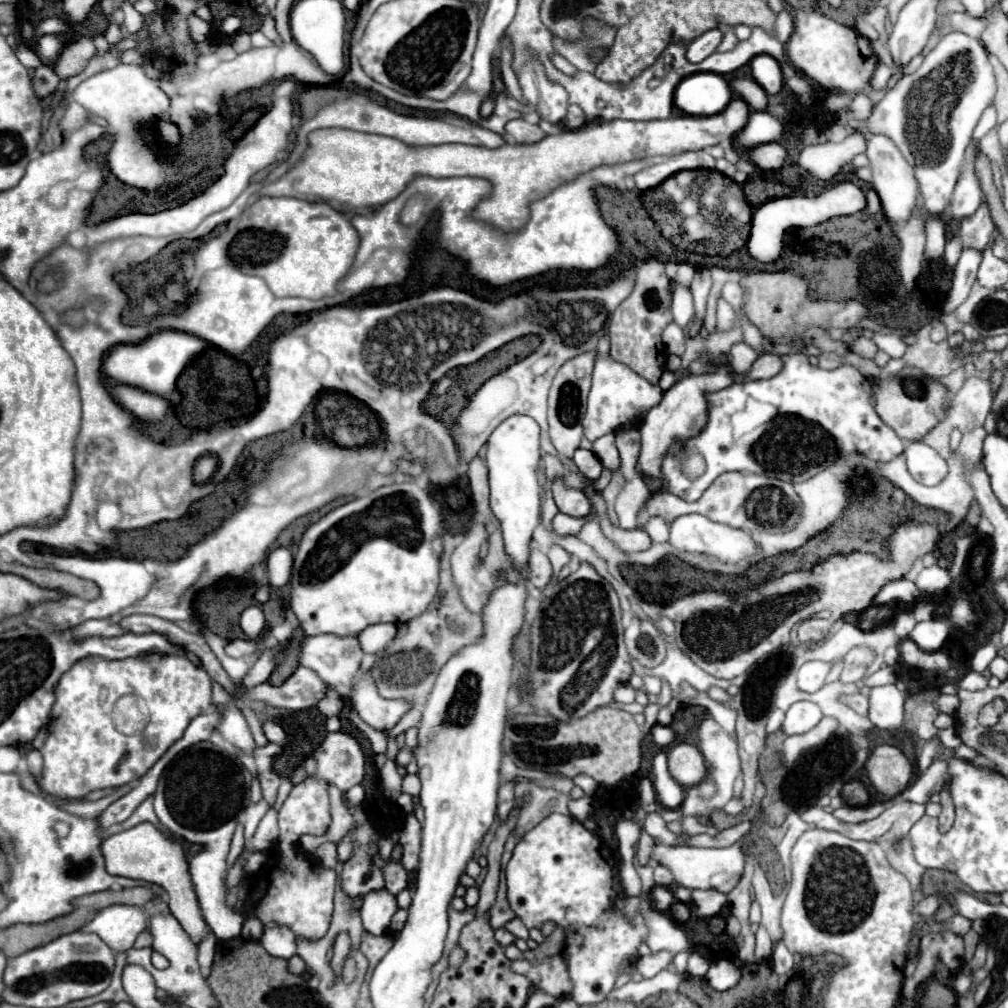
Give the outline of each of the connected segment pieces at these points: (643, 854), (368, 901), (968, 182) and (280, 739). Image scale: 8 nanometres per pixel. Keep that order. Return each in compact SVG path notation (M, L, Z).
M643 833L637 845L637 859L641 865L647 865L651 861L651 847L655 847L655 839L649 833Z
M387 889L371 891L371 895L365 895L361 907L363 929L369 931L371 935L387 933L395 911L397 911L397 901L393 893L389 893Z
M975 137L973 143L967 147L965 167L963 167L963 171L959 175L957 185L955 185L955 193L953 193L951 207L949 207L949 215L953 219L967 219L967 217L971 217L977 211L977 207L981 205L981 201L983 201L979 179L975 175L977 141L979 141L979 137Z
M265 721L265 723L263 723L263 733L265 733L265 737L267 737L269 741L273 741L273 743L279 743L279 745L285 745L285 743L287 743L285 731L283 731L275 721Z

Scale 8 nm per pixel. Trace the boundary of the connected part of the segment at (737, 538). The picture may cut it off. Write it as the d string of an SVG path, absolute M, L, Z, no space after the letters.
M683 515L683 517L675 519L673 525L671 525L669 541L677 549L681 549L681 551L709 553L709 555L715 555L717 559L727 561L727 563L737 563L743 557L747 557L747 555L757 551L757 545L753 543L753 539L745 531L727 527L727 525L721 525L721 523L715 523L715 521L711 521L711 519L703 517L703 515Z

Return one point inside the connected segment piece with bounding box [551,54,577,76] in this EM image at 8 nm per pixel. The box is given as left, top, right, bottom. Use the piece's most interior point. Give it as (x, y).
(561, 63)

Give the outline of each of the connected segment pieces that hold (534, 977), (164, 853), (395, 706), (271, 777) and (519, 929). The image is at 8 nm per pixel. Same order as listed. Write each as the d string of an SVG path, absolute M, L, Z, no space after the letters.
M561 955L549 957L549 959L541 961L539 965L531 965L525 959L511 961L511 971L529 977L533 985L539 985L539 991L545 991L553 997L561 997L571 991L567 963Z
M139 823L127 831L105 837L101 843L101 853L105 857L105 869L109 875L141 879L147 883L161 885L167 891L167 895L171 897L171 913L175 915L175 919L179 919L179 923L187 931L189 939L195 945L201 945L201 941L209 933L209 927L207 927L207 923L203 923L201 915L193 915L197 905L195 905L195 893L191 889L191 879L189 879L181 841L173 841L167 833L159 831L151 823Z
M359 671L349 693L351 703L357 709L357 715L379 731L389 731L395 727L395 723L403 717L403 713L411 707L409 703L395 703L389 699L383 699L377 693L375 681L371 677L371 671Z
M265 771L265 773L259 773L259 783L261 783L261 789L263 789L263 799L269 805L273 805L275 799L277 799L281 777L275 771Z
M515 917L515 919L511 919L507 925L505 925L505 929L509 931L509 933L513 933L515 937L521 937L521 939L529 939L529 931L527 931L527 927Z

